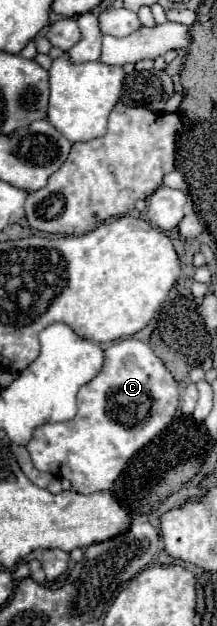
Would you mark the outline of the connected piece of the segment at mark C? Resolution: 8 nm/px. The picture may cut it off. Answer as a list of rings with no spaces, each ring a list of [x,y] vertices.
[[[120,339],[106,347],[102,371],[78,391],[78,413],[66,423],[44,423],[34,429],[34,435],[26,449],[32,455],[38,471],[48,471],[54,477],[66,477],[72,481],[72,489],[78,493],[96,493],[112,489],[126,463],[146,443],[150,443],[174,417],[178,409],[178,383],[154,355],[152,347],[138,339]]]

